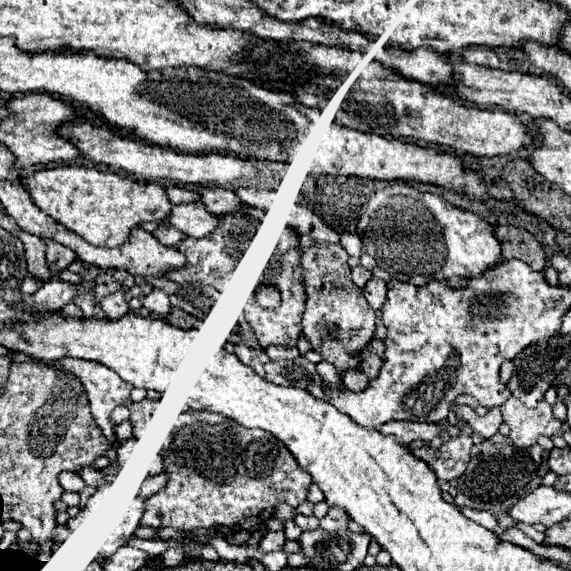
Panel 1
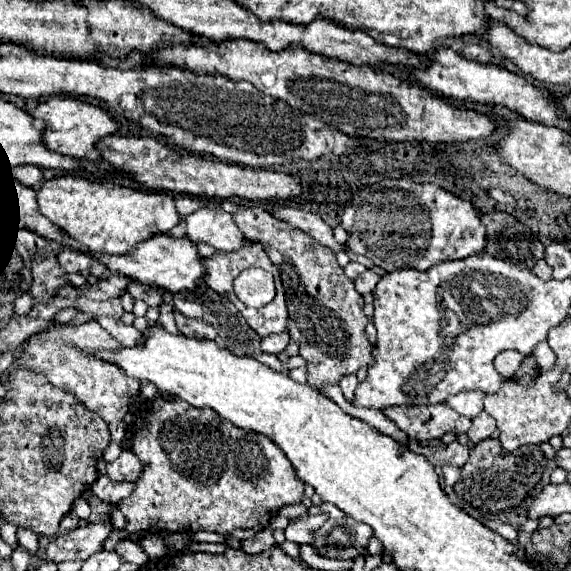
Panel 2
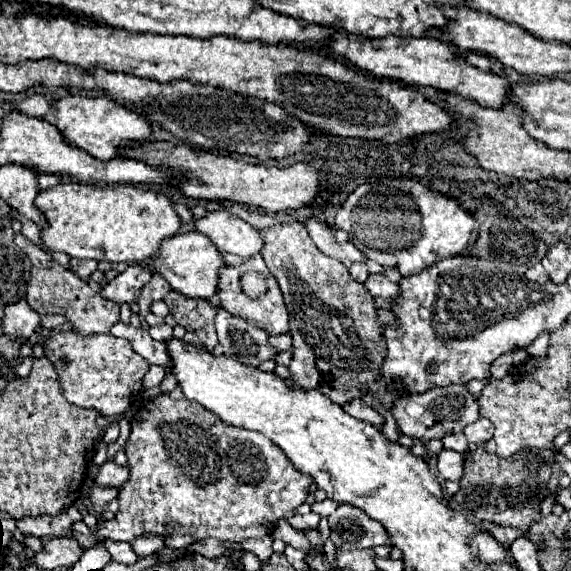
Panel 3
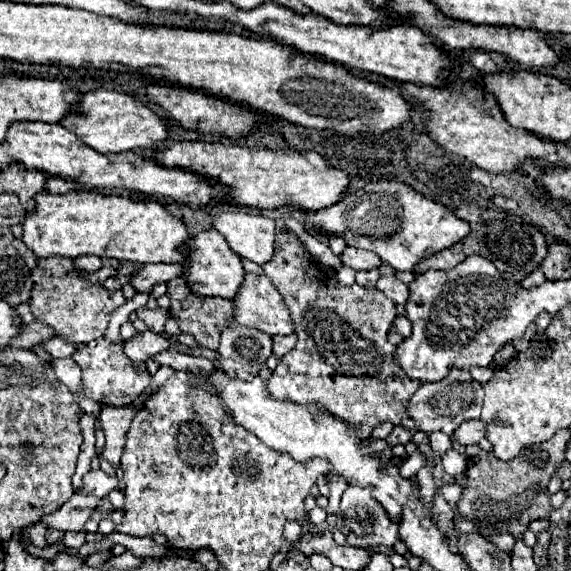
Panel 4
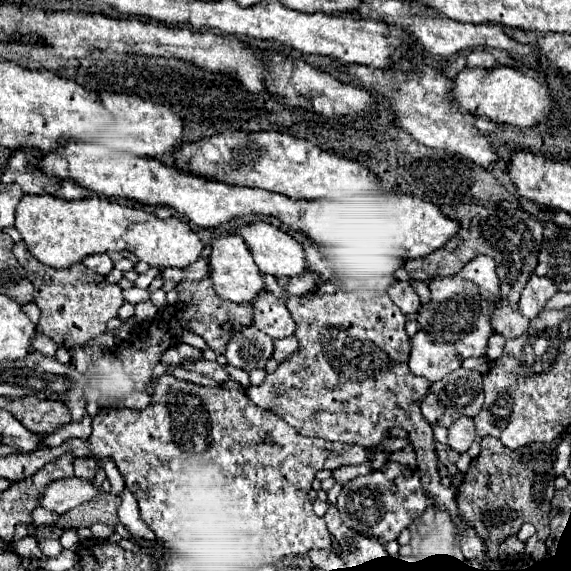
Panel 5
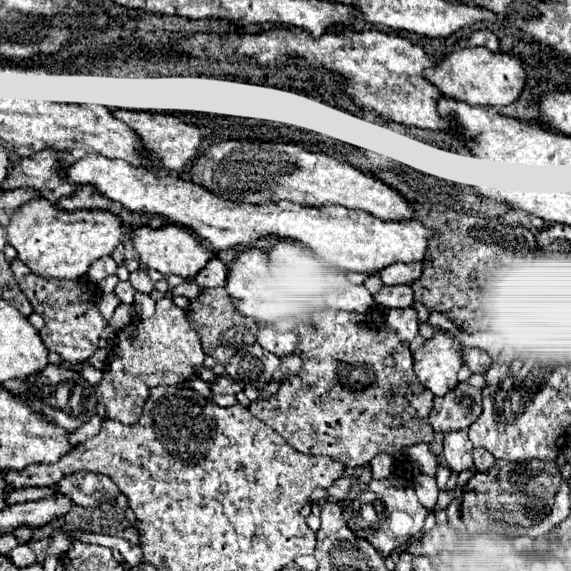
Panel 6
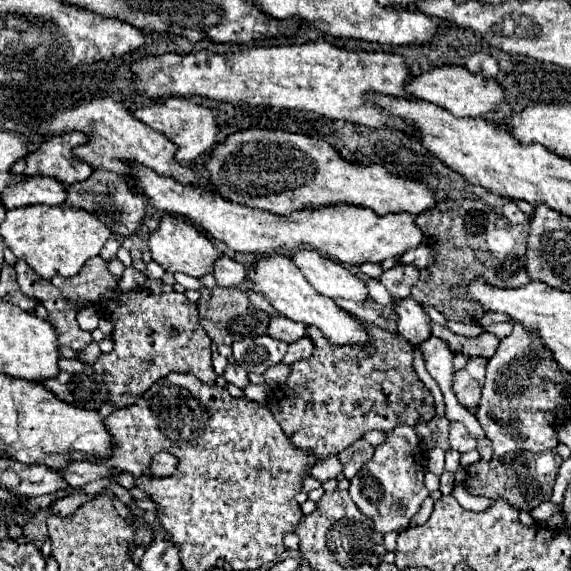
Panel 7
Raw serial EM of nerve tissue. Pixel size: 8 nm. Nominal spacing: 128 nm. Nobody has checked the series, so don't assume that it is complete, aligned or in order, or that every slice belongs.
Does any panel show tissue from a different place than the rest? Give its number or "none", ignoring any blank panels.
none

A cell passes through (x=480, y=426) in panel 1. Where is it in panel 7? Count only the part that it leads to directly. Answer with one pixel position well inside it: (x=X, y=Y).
(x=461, y=439)

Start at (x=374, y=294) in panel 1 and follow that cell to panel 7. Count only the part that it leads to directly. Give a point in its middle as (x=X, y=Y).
(x=416, y=326)

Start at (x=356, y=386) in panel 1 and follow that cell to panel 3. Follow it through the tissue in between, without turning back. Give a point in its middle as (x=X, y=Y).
(x=365, y=412)

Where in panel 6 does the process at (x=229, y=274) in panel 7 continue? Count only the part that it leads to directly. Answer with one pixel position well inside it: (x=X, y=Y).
(x=215, y=274)

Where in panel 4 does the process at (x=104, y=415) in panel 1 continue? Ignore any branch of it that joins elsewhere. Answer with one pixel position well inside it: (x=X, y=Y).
(x=108, y=374)

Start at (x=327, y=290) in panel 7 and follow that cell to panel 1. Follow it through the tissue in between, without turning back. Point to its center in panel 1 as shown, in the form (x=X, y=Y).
(x=195, y=220)

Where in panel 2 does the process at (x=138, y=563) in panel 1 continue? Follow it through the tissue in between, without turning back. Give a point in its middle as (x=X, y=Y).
(x=96, y=570)

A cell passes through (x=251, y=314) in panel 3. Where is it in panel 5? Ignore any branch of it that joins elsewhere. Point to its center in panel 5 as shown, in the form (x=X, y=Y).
(x=271, y=317)

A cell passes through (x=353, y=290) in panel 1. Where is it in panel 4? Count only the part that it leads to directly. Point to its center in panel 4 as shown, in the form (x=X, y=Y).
(x=345, y=358)

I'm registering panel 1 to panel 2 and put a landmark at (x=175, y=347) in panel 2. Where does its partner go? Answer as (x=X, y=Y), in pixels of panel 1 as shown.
(x=167, y=341)

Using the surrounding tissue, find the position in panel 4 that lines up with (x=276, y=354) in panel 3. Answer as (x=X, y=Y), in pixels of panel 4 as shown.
(x=276, y=354)

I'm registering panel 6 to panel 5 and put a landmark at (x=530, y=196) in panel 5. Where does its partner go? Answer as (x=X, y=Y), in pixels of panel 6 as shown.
(x=529, y=208)

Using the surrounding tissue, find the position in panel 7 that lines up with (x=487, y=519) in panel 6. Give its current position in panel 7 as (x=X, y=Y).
(x=489, y=502)

